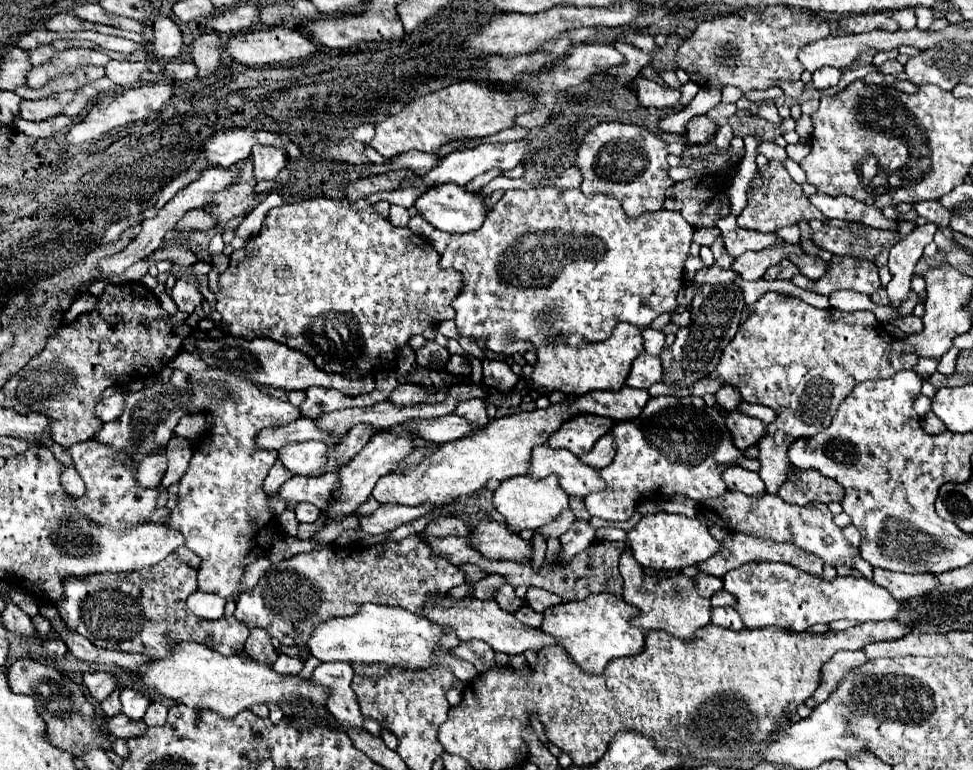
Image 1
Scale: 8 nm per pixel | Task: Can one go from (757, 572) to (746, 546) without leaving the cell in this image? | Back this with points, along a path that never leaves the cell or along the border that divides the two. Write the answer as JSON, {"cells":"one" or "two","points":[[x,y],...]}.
{"cells":"two","points":[[721,578],[728,571],[737,569],[749,562],[789,563],[812,575]]}

